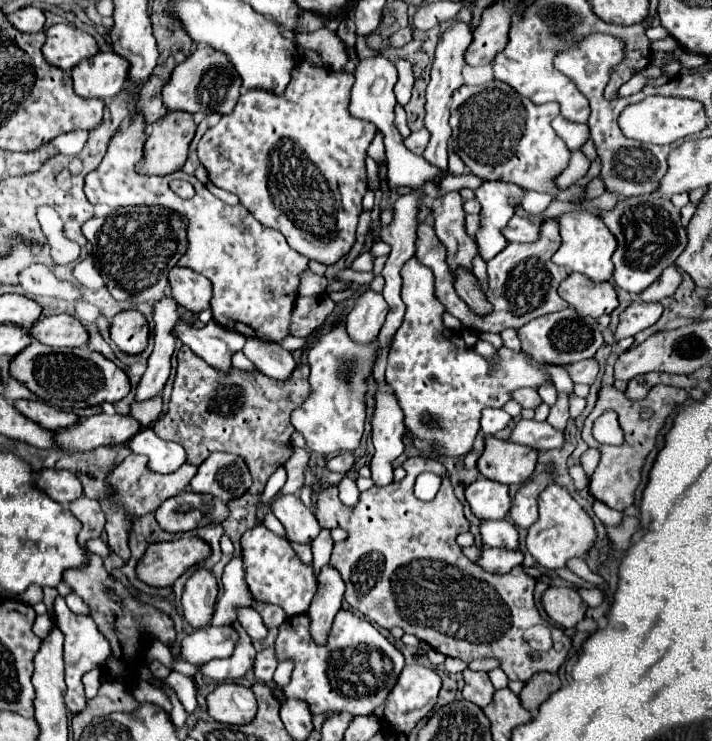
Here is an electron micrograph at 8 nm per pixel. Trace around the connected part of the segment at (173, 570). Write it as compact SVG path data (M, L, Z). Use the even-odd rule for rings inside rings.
M180 538L172 542L150 544L136 566L136 576L154 588L172 586L186 568L204 562L210 546L200 538Z

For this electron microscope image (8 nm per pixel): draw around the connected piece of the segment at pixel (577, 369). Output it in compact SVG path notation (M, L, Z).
M588 358L588 360L576 362L576 364L568 364L566 372L570 374L574 384L580 384L580 382L592 384L598 376L598 362L596 362L596 358Z

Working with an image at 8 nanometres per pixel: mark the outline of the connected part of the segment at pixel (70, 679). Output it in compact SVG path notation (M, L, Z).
M62 596L56 598L54 610L56 610L56 622L58 622L60 630L66 636L66 640L64 640L64 674L66 674L66 686L68 686L68 690L66 690L66 696L64 696L64 704L66 704L66 708L70 712L82 712L86 708L86 696L84 696L82 676L88 670L100 668L98 664L106 664L106 660L112 656L112 648L110 648L110 642L106 640L106 636L98 630L98 626L92 620L92 616L70 612Z

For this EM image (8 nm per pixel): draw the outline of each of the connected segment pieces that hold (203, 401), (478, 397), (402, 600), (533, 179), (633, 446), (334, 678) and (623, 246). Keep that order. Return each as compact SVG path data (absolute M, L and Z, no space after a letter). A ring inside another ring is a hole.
M182 346L178 352L178 370L174 378L174 390L172 398L168 404L168 412L158 420L162 412L162 396L156 396L154 400L146 402L134 402L130 408L130 416L138 420L140 428L146 428L154 422L152 430L162 438L162 440L174 440L186 450L186 462L200 466L212 452L230 452L236 456L242 456L244 462L248 464L248 470L252 474L252 486L250 494L262 494L268 476L284 466L284 462L292 456L292 446L290 446L290 436L294 432L294 426L290 424L290 412L300 406L306 400L306 394L310 392L310 384L306 382L308 378L308 364L300 364L294 368L290 378L286 380L274 380L262 374L260 370L238 370L232 368L228 372L220 372L206 364L202 358L198 358L188 346Z
M412 256L404 268L402 268L402 300L406 304L406 314L402 320L402 326L394 334L394 342L390 348L388 368L386 368L386 382L392 386L400 408L404 410L404 424L410 428L410 432L416 436L416 446L422 450L428 450L430 442L440 444L438 450L444 456L464 456L472 450L474 438L480 430L480 412L484 408L502 408L510 400L510 390L532 386L542 386L550 376L544 370L538 370L530 366L530 362L524 358L524 354L498 348L496 350L496 372L490 372L492 364L480 356L474 348L468 348L460 336L460 332L454 332L442 324L444 306L434 294L434 274L428 266L420 264L416 256Z
M412 456L404 462L406 476L400 482L392 482L384 488L370 488L360 494L360 500L354 508L348 508L338 498L338 488L328 486L318 494L316 500L316 518L320 528L346 530L348 538L338 542L338 546L332 550L330 564L342 574L342 580L346 582L346 602L352 610L364 614L372 622L376 622L382 628L400 626L404 632L414 634L418 640L424 640L444 656L454 656L464 660L466 664L484 658L494 656L502 662L502 670L510 680L526 682L536 672L558 672L558 668L564 664L568 650L572 646L570 638L556 626L548 624L536 610L534 604L534 578L524 572L522 566L512 568L508 574L496 576L490 574L476 564L472 564L456 544L456 536L464 530L468 530L468 520L464 516L460 500L452 492L452 484L446 476L442 476L440 494L436 494L434 500L424 502L414 496L414 480L422 472L434 472L434 474L446 474L446 468L442 462L434 458L424 456ZM544 624L550 626L552 632L552 648L550 650L536 650L524 640L524 630Z
M500 80L460 86L450 102L450 148L462 158L466 168L482 180L506 180L528 190L558 194L556 178L570 160L566 144L550 126L558 114L558 104L534 104ZM518 132L524 132L520 140Z
M658 384L654 388L650 388L648 396L642 398L642 400L630 400L624 392L616 390L614 386L602 386L598 390L598 400L596 400L596 406L594 410L590 412L590 416L584 420L584 428L582 428L582 440L588 444L588 446L596 446L602 456L600 456L600 464L598 468L594 470L592 474L592 496L604 504L608 504L610 508L616 508L616 510L624 510L628 506L632 506L634 502L634 490L636 486L640 484L640 472L642 472L642 464L644 464L644 458L648 456L648 452L656 446L656 436L658 436L658 430L664 426L664 420L668 418L668 414L674 410L676 404L682 404L684 400L688 400L688 392L682 390L682 388L674 388L674 386L664 386L664 384ZM606 408L612 408L618 412L618 420L620 420L620 426L622 430L626 432L626 442L622 446L604 446L604 444L598 444L590 430L592 430L592 422L606 410Z
M344 608L336 614L334 622L332 622L332 628L330 628L330 632L328 632L326 644L316 644L316 642L312 640L312 636L310 636L310 618L308 618L308 614L298 614L298 616L290 616L290 618L286 618L286 620L280 624L280 628L278 628L278 630L280 630L280 634L278 634L278 638L276 638L276 648L274 648L274 650L276 650L276 658L278 658L278 662L290 660L290 662L294 664L292 680L290 680L290 684L284 688L284 694L286 694L288 698L296 698L296 700L306 702L312 714L338 714L338 712L348 712L348 714L354 714L354 716L358 716L358 714L370 714L370 712L374 712L376 708L380 708L380 706L384 704L386 696L390 694L390 690L394 688L394 684L396 684L396 680L398 680L398 674L400 674L400 672L402 672L402 668L404 668L404 656L402 656L402 652L400 652L394 644L390 644L390 642L388 642L388 638L384 638L384 636L378 632L378 628L374 628L368 620L364 620L364 618L360 618L358 614L354 614L354 612L350 612L350 610L344 610ZM366 652L368 652L368 654L380 652L380 654L384 656L384 658L382 658L382 674L376 674L376 672L372 670L370 660L362 660L362 662L360 662L360 656L362 656L362 654L366 656Z
M644 194L628 198L616 204L614 210L602 212L604 224L616 234L618 250L614 252L614 282L630 294L638 294L648 288L664 268L672 266L686 246L686 230L680 222L680 212L670 198L658 198L658 194Z

